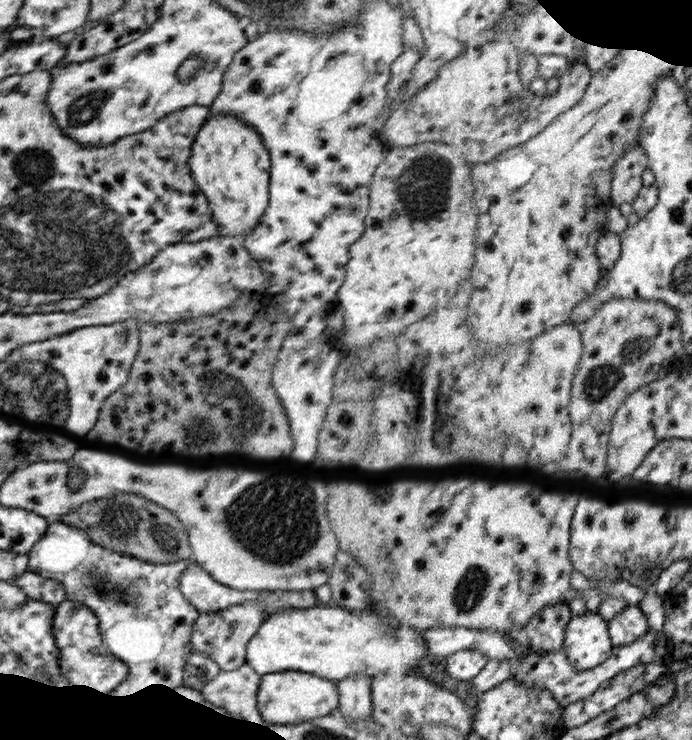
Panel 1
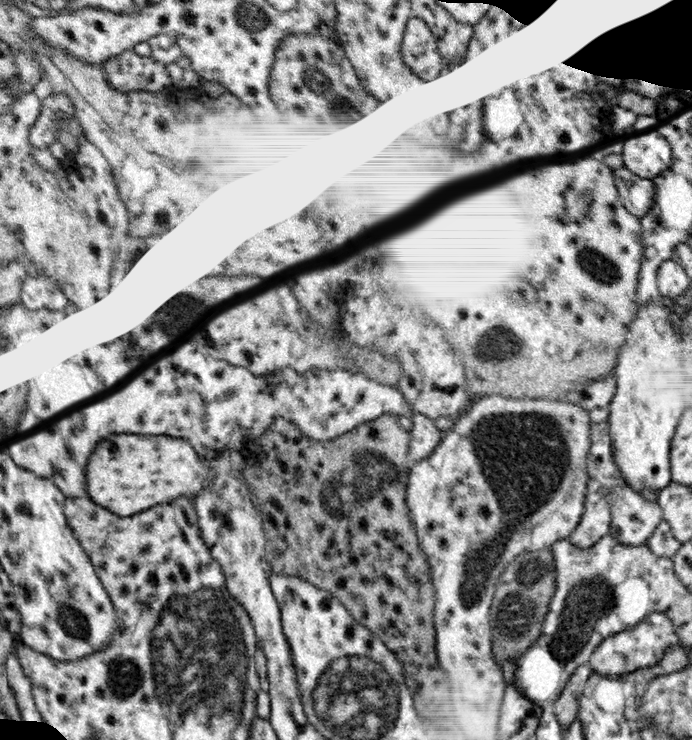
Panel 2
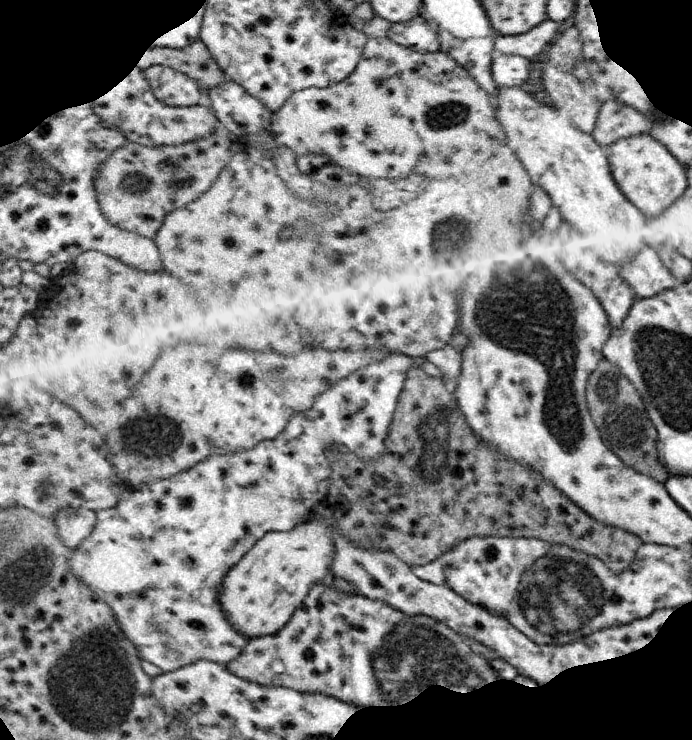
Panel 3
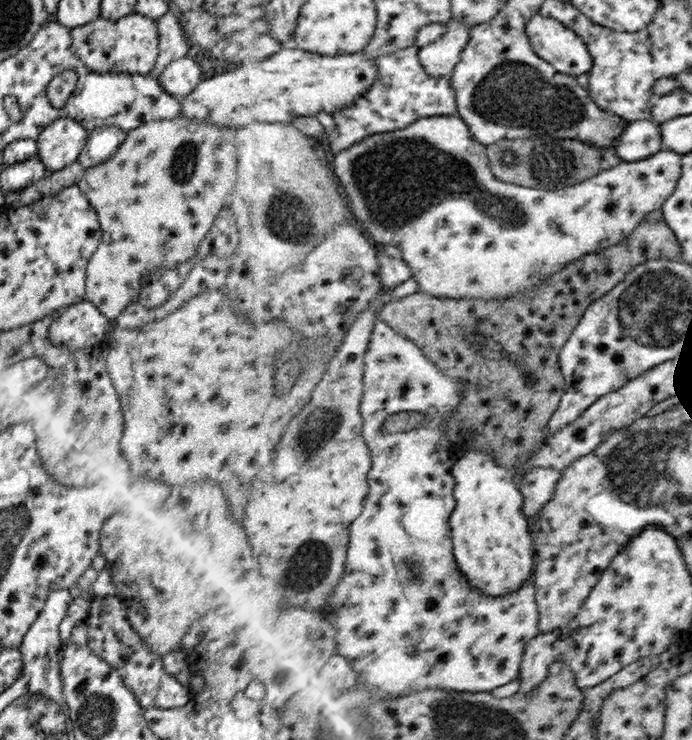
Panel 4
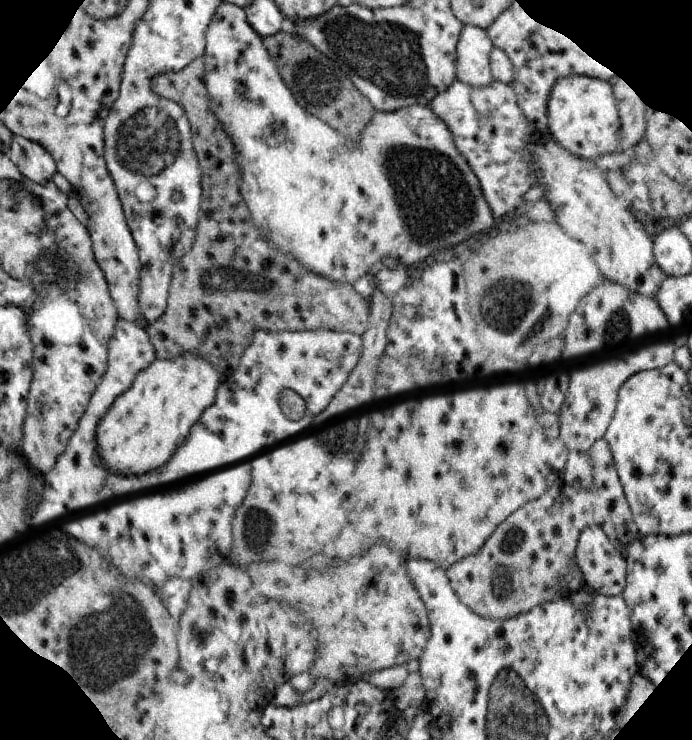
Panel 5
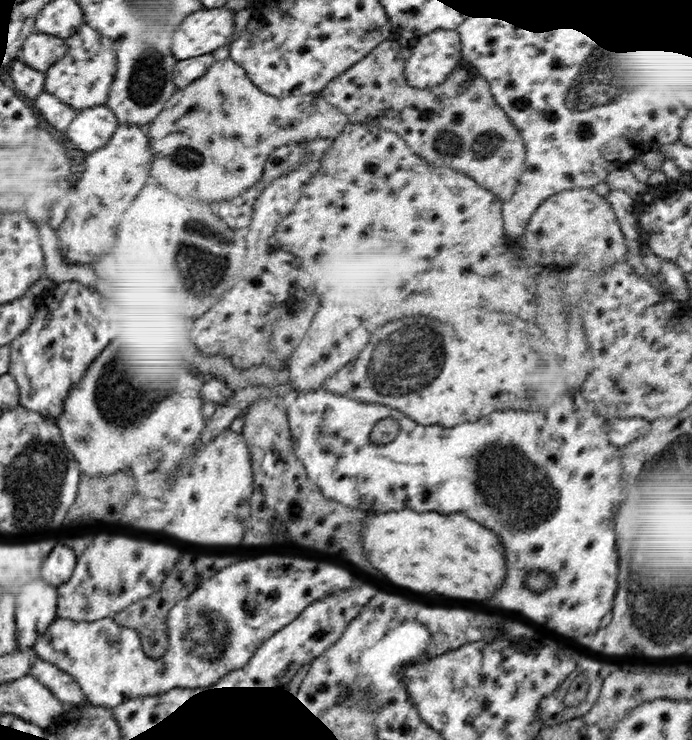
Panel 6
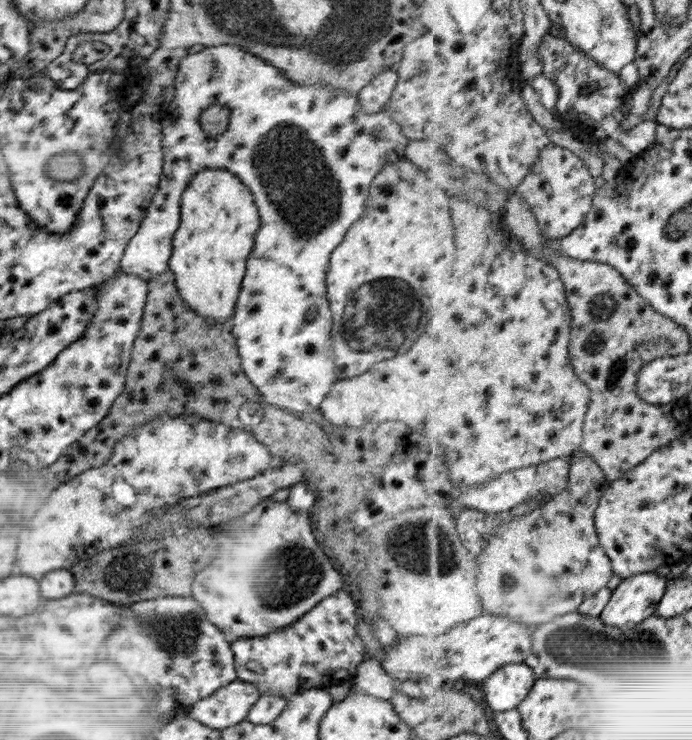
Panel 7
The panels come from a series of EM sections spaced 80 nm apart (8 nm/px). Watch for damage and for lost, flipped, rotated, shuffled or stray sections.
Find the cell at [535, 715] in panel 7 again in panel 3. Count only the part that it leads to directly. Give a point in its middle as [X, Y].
[514, 4]

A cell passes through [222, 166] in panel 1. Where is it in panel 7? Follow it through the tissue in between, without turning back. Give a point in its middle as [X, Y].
[216, 216]

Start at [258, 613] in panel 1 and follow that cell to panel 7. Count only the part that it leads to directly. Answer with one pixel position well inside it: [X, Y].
[227, 706]

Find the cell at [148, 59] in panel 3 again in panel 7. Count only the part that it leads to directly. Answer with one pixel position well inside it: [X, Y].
[615, 331]

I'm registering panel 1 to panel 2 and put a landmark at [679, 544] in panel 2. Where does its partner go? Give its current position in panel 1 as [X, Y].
[197, 687]

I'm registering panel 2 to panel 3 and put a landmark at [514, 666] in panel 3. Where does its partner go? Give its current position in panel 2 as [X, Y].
[273, 716]

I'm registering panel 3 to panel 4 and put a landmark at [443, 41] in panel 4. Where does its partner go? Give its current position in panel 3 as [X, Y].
[670, 269]

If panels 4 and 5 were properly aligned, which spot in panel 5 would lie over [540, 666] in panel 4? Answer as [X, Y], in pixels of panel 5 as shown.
[25, 504]

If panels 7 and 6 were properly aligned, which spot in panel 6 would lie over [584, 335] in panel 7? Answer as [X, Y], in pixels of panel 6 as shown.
[449, 157]

